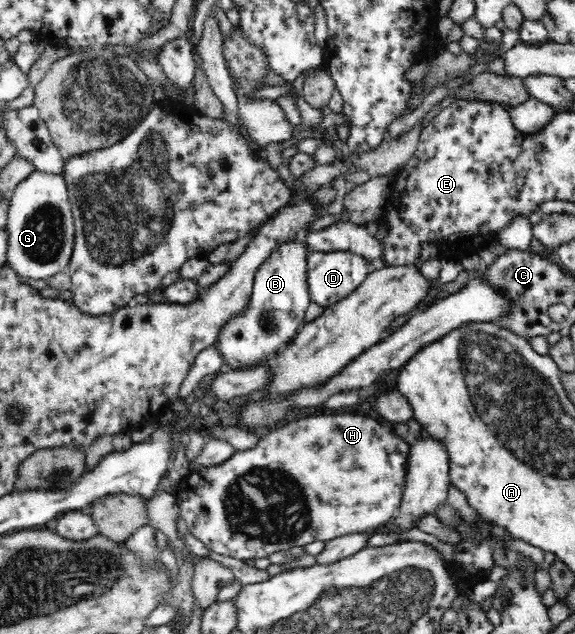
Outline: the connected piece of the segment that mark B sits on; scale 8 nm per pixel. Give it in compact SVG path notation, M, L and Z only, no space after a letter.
M292 237L279 242L259 266L254 278L252 296L250 296L250 302L246 304L246 310L242 311L241 315L236 316L234 320L230 320L222 328L218 340L214 342L214 346L220 353L224 363L227 363L231 369L238 370L262 364L265 358L268 359L270 356L278 354L279 349L282 349L296 336L299 330L298 326L304 324L304 314L311 301L306 282L309 253L309 244L306 243L306 240L302 242L297 237Z

